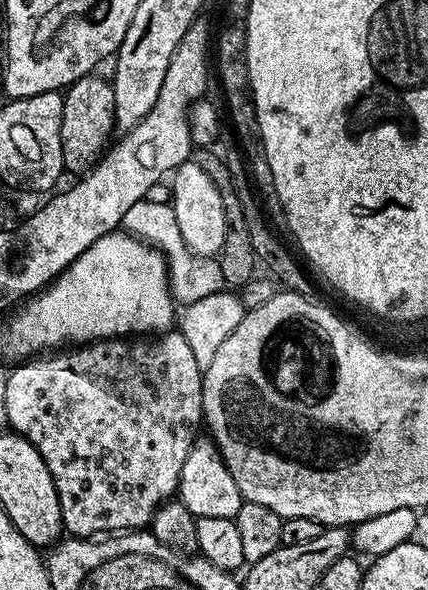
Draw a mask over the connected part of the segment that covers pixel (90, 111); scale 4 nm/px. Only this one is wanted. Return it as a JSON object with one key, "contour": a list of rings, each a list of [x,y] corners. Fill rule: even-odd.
{"contour":[[[93,72],[85,78],[79,78],[73,86],[63,91],[62,156],[64,169],[68,172],[87,171],[105,153],[109,145],[108,137],[116,130],[114,88],[107,77],[99,78],[98,75],[99,73]]]}

